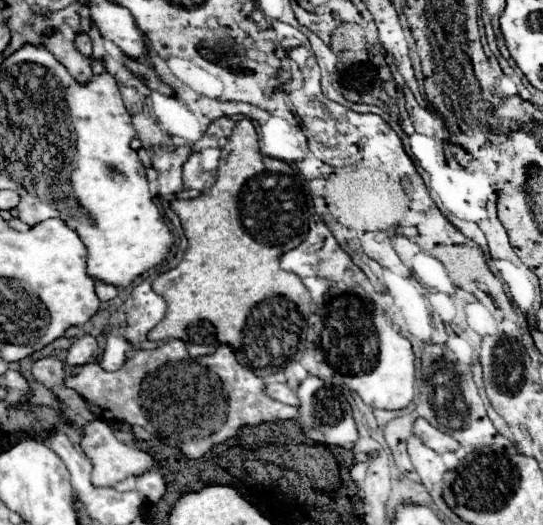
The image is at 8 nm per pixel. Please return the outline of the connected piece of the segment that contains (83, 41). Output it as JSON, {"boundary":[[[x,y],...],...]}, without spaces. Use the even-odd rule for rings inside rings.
{"boundary":[[[78,33],[76,39],[74,39],[74,43],[76,43],[76,49],[78,49],[82,55],[86,55],[86,57],[92,55],[92,41],[90,41],[90,37],[88,37],[86,33]]]}

